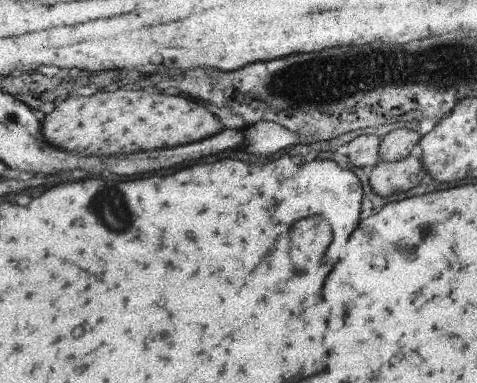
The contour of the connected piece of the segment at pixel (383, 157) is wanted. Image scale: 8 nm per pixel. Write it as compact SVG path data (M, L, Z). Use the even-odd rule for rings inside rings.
M397 128L391 130L389 134L381 136L379 144L379 160L381 162L399 162L407 158L413 150L413 146L421 140L419 132L407 130L407 128Z

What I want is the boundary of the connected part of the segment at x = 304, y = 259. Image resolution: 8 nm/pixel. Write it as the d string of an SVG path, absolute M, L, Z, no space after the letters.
M321 218L301 220L291 230L291 258L297 270L317 270L331 242L331 228Z

